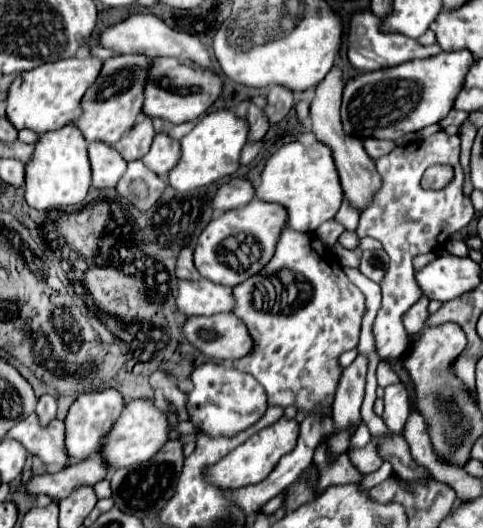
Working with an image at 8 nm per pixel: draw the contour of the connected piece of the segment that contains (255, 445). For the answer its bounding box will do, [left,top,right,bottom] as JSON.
[206,418,300,490]

